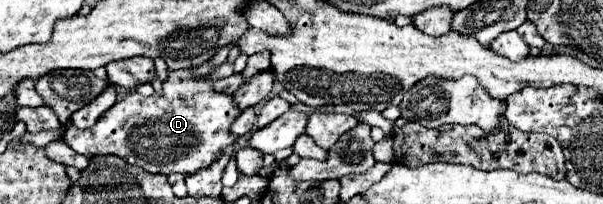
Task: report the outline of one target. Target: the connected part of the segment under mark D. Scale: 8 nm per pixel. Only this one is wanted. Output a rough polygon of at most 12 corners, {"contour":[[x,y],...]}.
{"contour":[[208,60],[168,70],[64,142],[152,174],[194,174],[236,142]]}

